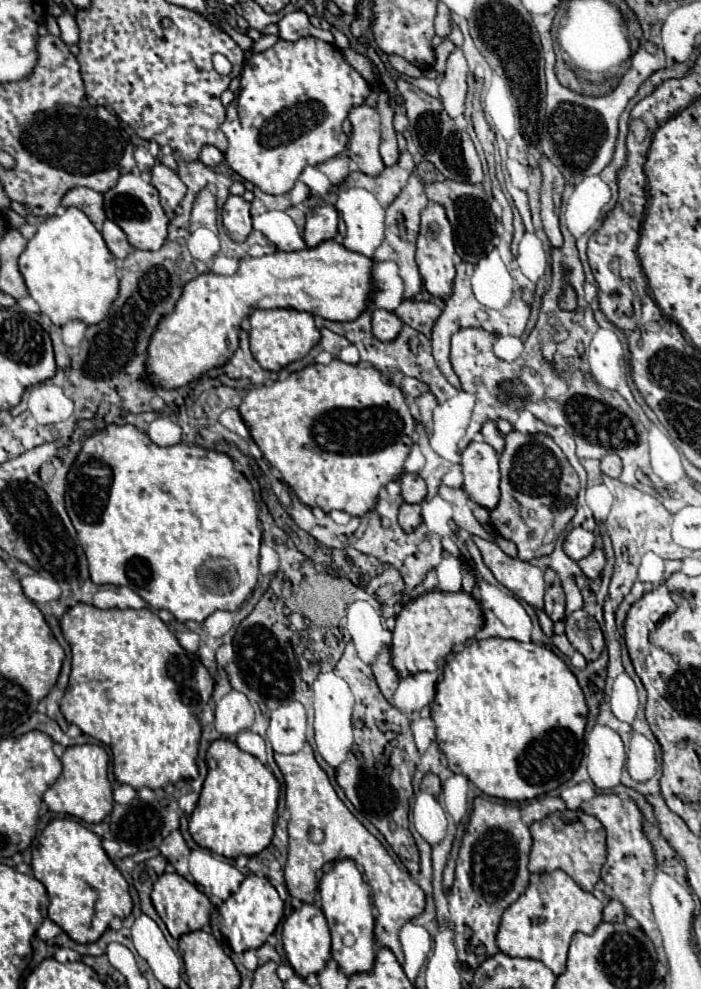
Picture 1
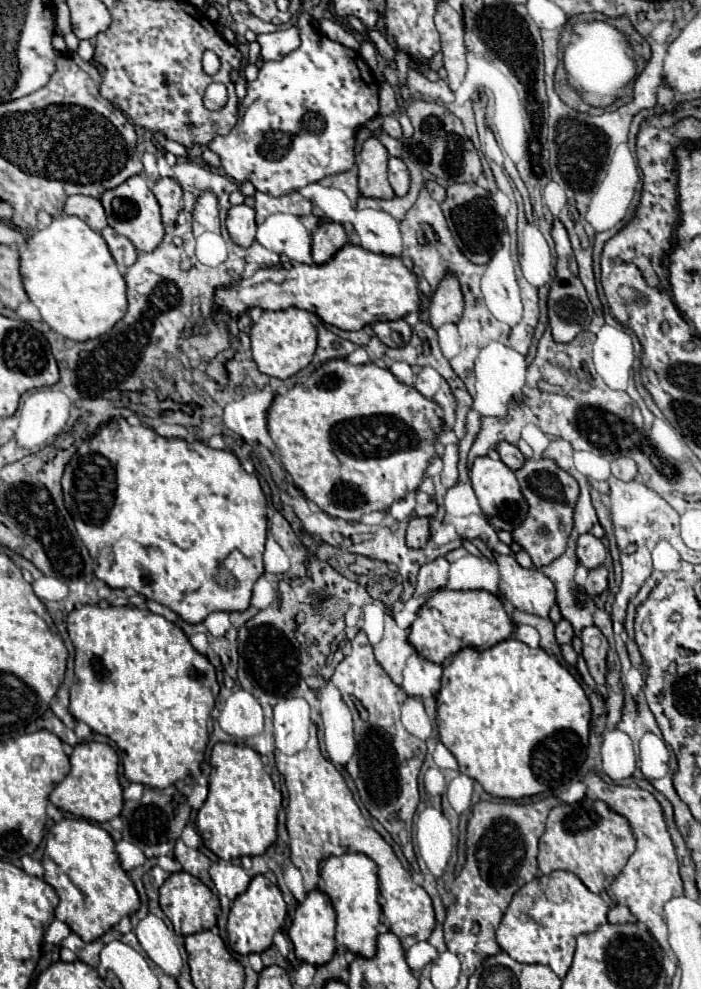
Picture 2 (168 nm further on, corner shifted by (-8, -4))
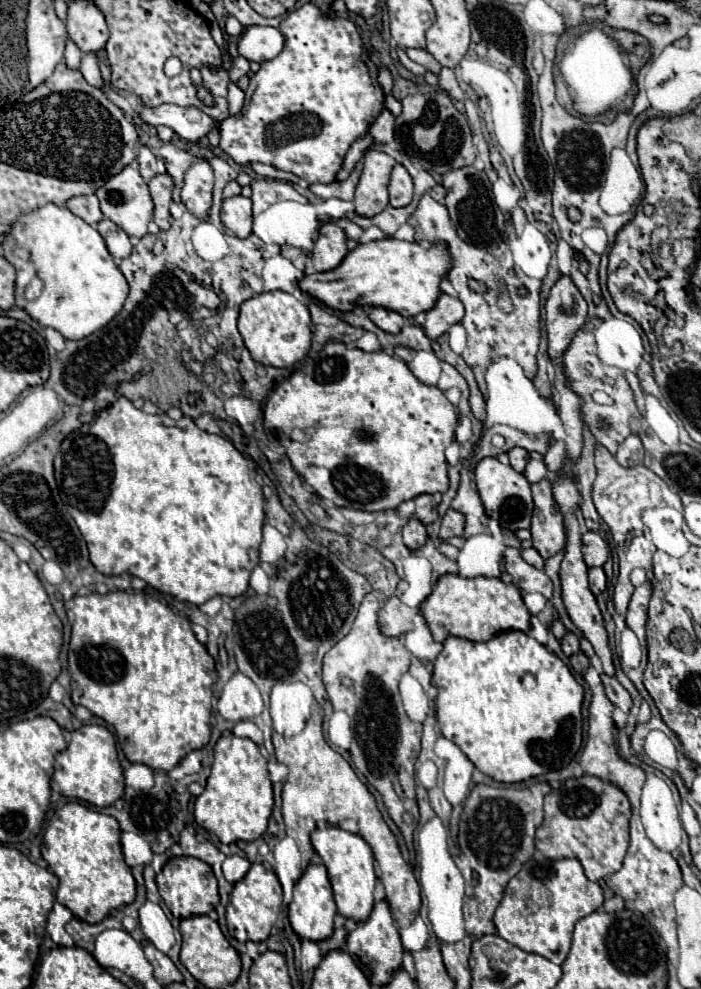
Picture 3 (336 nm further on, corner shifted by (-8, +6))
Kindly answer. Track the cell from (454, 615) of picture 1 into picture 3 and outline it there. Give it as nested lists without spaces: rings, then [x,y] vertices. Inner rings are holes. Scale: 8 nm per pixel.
[[[445,574],[433,586],[433,592],[421,604],[421,612],[437,642],[449,636],[461,636],[475,642],[487,642],[503,630],[527,632],[531,614],[515,584],[501,578],[461,578],[457,574]]]

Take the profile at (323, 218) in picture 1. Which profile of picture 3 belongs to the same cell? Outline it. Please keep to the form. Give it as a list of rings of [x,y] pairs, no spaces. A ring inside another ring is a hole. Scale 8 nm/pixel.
[[[323,224],[311,252],[315,272],[327,272],[341,264],[347,256],[347,236],[337,224]]]

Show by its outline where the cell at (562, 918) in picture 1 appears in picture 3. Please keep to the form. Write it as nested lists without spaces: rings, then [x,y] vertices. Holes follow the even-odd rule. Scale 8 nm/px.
[[[537,852],[523,864],[519,874],[509,880],[503,900],[495,910],[495,928],[497,934],[509,944],[525,952],[539,954],[553,964],[563,964],[569,954],[575,922],[599,910],[601,906],[603,890],[597,882],[587,880],[577,858],[549,860]]]

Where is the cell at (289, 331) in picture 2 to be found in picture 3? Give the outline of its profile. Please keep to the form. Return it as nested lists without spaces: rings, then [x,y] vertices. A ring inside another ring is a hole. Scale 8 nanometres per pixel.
[[[263,292],[245,300],[239,310],[237,322],[239,334],[251,354],[251,358],[259,364],[289,368],[295,362],[303,360],[311,346],[311,316],[305,304],[301,304],[295,296],[285,292]]]

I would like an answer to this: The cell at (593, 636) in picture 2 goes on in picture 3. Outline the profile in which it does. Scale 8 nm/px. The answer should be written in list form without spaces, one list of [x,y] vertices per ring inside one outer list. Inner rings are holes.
[[[603,674],[601,680],[603,680],[603,686],[605,686],[607,698],[609,698],[617,708],[621,708],[621,710],[627,714],[629,708],[631,708],[631,696],[629,696],[629,692],[619,684],[617,678],[611,678],[611,676],[605,676],[605,674]]]

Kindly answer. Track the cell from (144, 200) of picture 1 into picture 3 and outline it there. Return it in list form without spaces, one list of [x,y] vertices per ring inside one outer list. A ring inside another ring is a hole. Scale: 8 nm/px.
[[[125,166],[117,176],[109,178],[95,194],[99,198],[101,212],[105,214],[105,218],[115,222],[127,236],[143,238],[147,234],[147,226],[153,218],[153,200],[149,196],[149,188],[147,188],[145,180],[141,178],[139,170]]]

